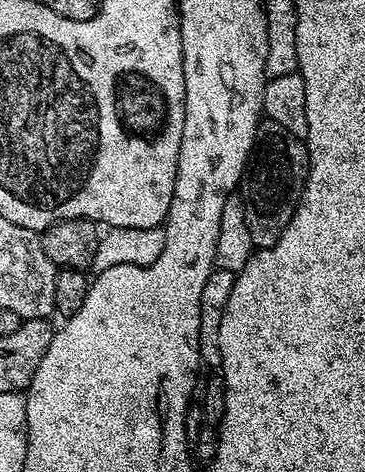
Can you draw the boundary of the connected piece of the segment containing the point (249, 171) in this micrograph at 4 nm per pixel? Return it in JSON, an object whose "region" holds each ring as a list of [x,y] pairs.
{"region":[[[262,120],[257,125],[255,149],[249,154],[245,164],[245,176],[239,187],[240,197],[245,204],[247,228],[253,237],[254,247],[273,246],[275,240],[287,228],[291,216],[297,211],[301,193],[305,191],[305,181],[309,175],[309,152],[306,143],[291,136],[287,128]]]}

